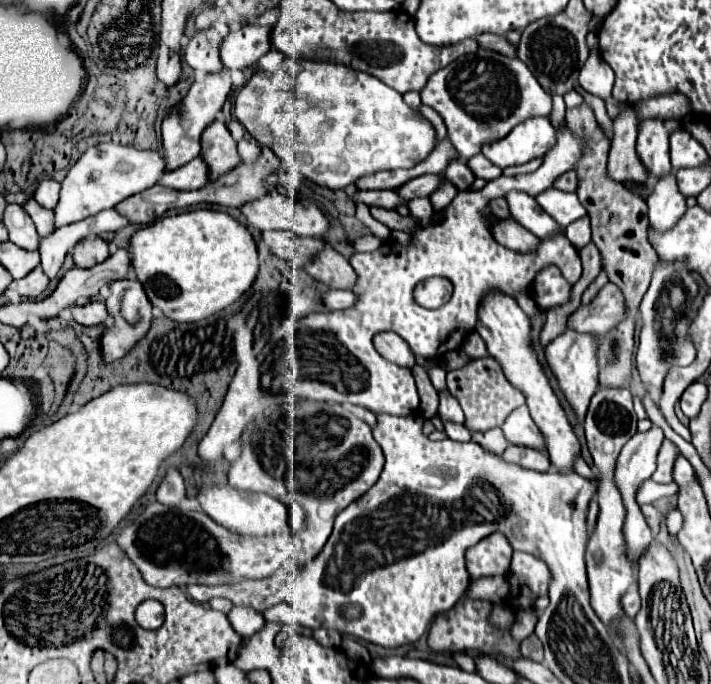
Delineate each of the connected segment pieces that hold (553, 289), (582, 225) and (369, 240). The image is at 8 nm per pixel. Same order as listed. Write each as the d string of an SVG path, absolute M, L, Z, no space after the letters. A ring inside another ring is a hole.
M549 267L549 271L543 271L543 275L537 275L537 287L533 287L533 299L539 305L539 309L545 313L553 305L561 305L569 299L571 287L561 279L561 273L557 267Z
M577 219L577 221L573 221L571 225L567 225L565 235L567 235L567 239L577 249L583 249L591 241L591 235L589 235L589 219Z
M367 235L367 237L355 239L355 241L353 241L353 245L355 245L355 249L357 249L357 251L375 251L375 249L379 249L379 247L383 245L383 241L381 241L381 239L377 239L375 235Z

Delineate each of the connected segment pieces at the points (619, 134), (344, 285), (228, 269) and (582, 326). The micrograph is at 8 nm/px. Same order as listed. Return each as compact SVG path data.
M625 107L621 115L615 119L615 135L611 141L607 175L611 181L637 181L647 183L649 175L641 171L641 163L637 163L637 155L633 151L635 139L639 135L639 119L633 107Z
M331 247L329 251L321 251L321 255L317 255L317 261L313 259L313 263L305 267L305 271L323 285L327 285L329 289L351 291L353 285L357 283L357 273L351 267L351 263Z
M195 209L181 215L169 215L153 225L139 229L131 237L131 265L145 285L149 301L175 321L201 321L233 305L257 279L261 255L251 231L235 217L213 209Z
M607 283L601 289L601 295L597 295L589 307L579 307L567 323L569 327L577 327L579 331L597 331L599 335L605 335L625 317L627 303L621 289L613 283Z

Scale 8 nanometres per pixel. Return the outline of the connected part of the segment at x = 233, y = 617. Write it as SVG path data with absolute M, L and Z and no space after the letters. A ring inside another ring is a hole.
M233 607L231 613L229 613L229 621L231 621L233 629L243 639L249 639L251 635L255 635L257 631L261 631L265 627L263 615L257 615L255 611L249 611L249 607Z

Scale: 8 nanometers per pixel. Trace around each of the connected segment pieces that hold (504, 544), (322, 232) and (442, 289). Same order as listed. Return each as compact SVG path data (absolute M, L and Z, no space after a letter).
M489 535L465 553L469 577L475 581L485 575L505 575L511 563L511 547L503 535Z
M269 193L253 203L247 203L241 207L243 215L247 217L247 221L261 229L261 231L267 231L267 229L275 229L275 231L281 231L281 229L287 229L287 231L293 231L301 237L325 237L329 231L331 231L331 223L329 219L323 215L323 211L315 205L315 203L309 203L309 201L295 201L291 197L283 197L279 193Z
M433 277L421 283L415 295L417 295L417 303L421 303L423 307L439 307L439 303L447 303L451 299L453 285L449 283L449 279Z

